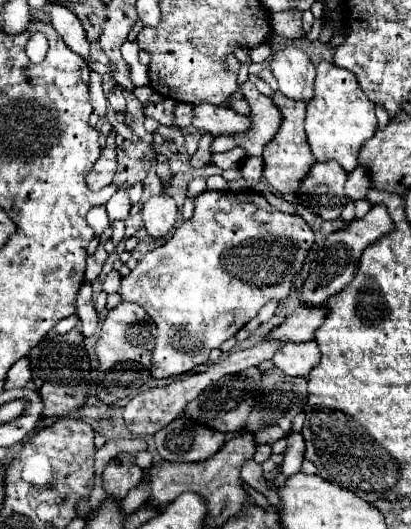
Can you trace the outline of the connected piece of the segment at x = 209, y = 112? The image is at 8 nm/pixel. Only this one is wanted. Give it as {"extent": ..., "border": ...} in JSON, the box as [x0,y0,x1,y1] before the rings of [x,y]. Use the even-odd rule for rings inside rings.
{"extent":[192,103,252,135],"border":[[[210,103],[196,105],[196,117],[192,121],[194,127],[204,129],[206,133],[218,135],[238,135],[246,133],[252,127],[252,119],[248,115],[240,115],[228,107],[214,107]]]}

